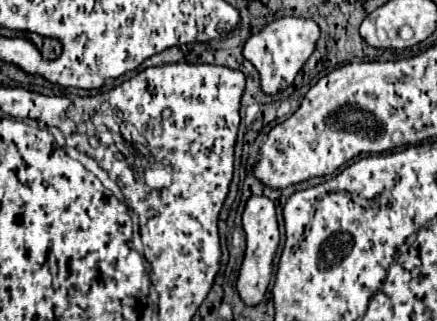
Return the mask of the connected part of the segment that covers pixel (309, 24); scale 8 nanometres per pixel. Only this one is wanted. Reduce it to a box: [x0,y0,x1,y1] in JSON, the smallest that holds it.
[244,17,320,95]

